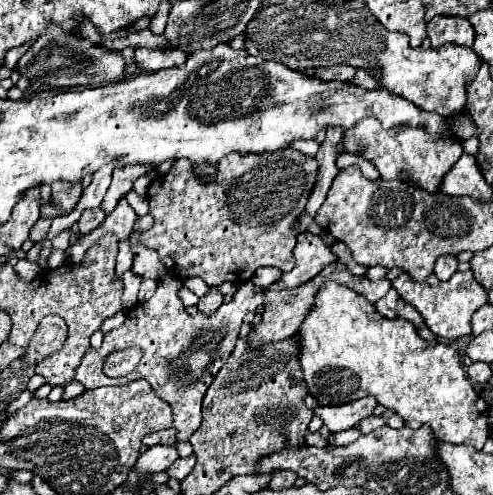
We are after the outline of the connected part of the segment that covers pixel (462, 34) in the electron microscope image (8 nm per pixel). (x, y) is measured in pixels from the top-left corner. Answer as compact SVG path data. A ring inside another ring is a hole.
M436 16L428 22L428 38L432 42L432 48L444 44L472 46L474 28L468 18L462 16Z

